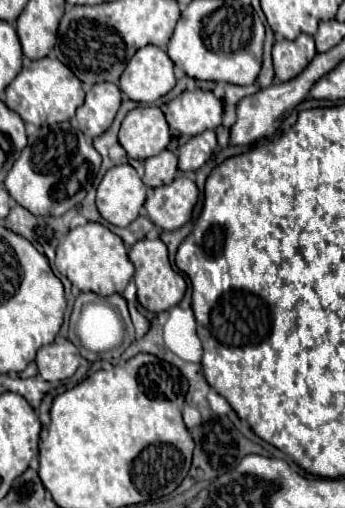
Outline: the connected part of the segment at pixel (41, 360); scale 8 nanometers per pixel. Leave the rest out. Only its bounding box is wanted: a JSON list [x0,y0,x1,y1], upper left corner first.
[35,341,81,381]

